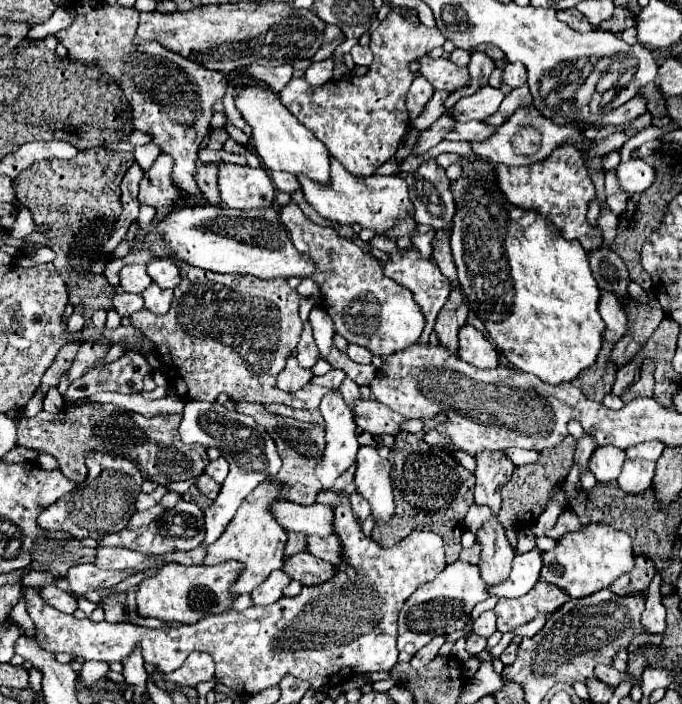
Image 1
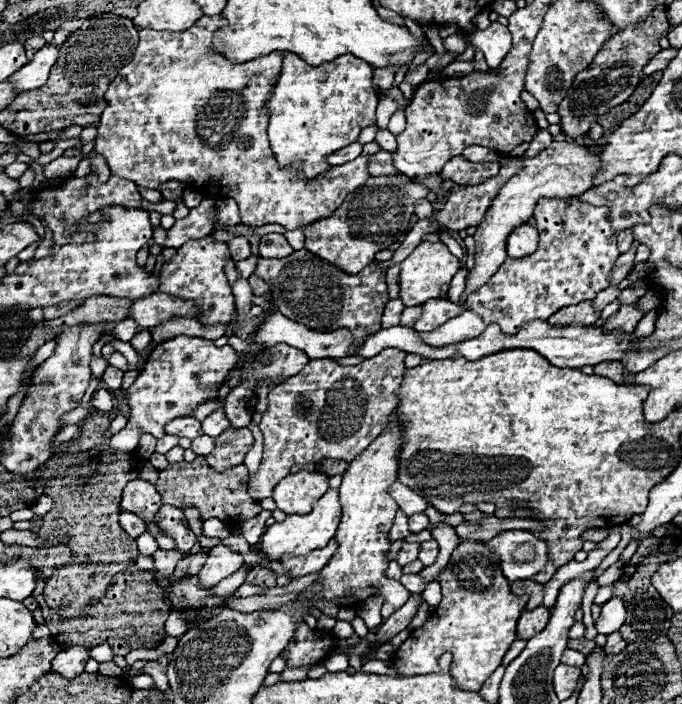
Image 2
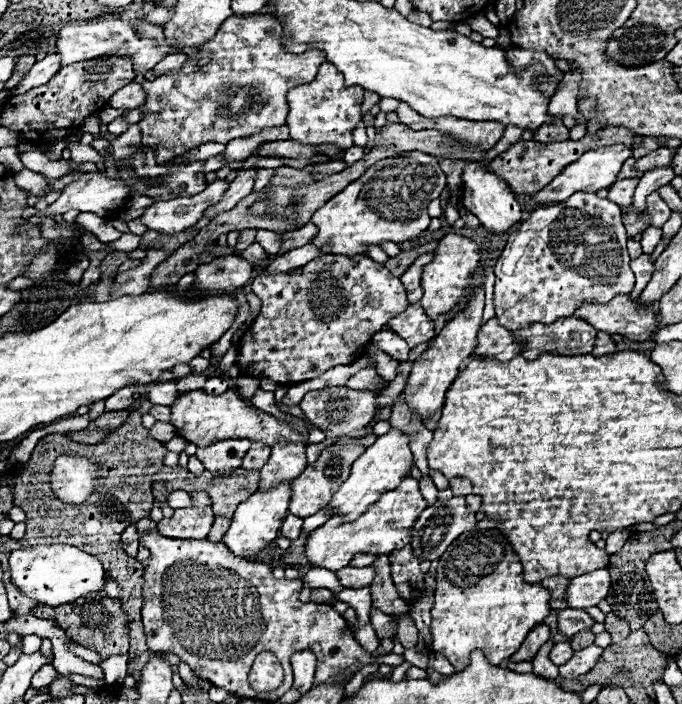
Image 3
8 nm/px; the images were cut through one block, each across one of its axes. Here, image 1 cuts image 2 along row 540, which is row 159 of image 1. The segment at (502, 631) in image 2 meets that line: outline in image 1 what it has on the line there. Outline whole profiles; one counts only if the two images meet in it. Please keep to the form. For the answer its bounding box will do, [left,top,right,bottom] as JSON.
[450,158,604,384]

